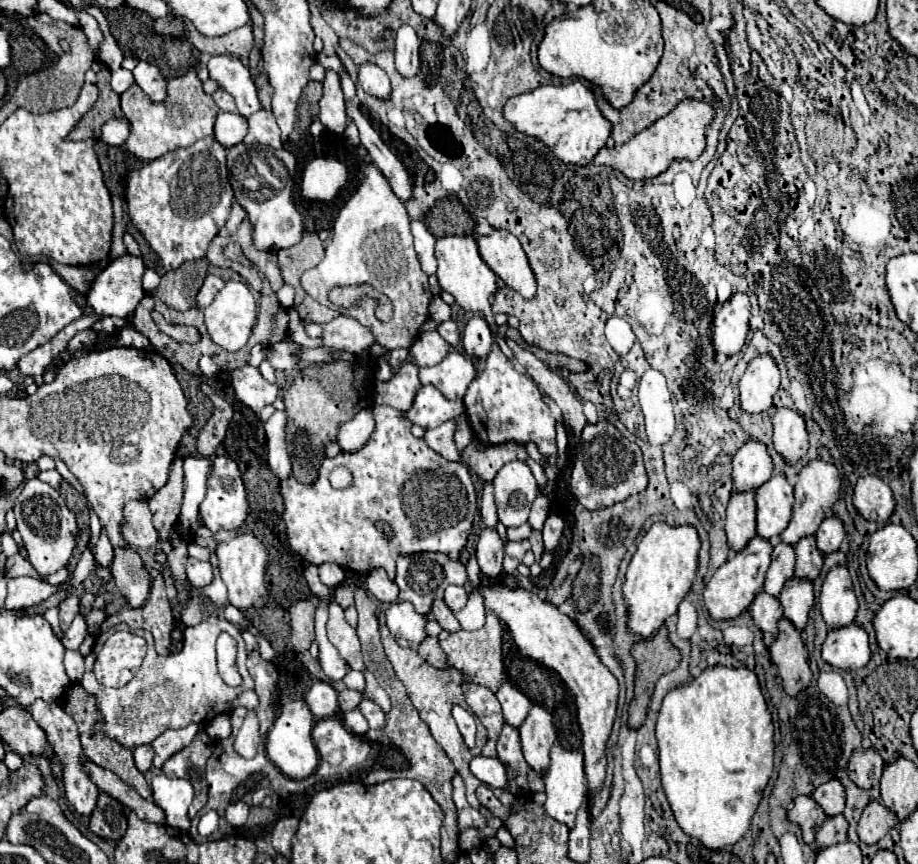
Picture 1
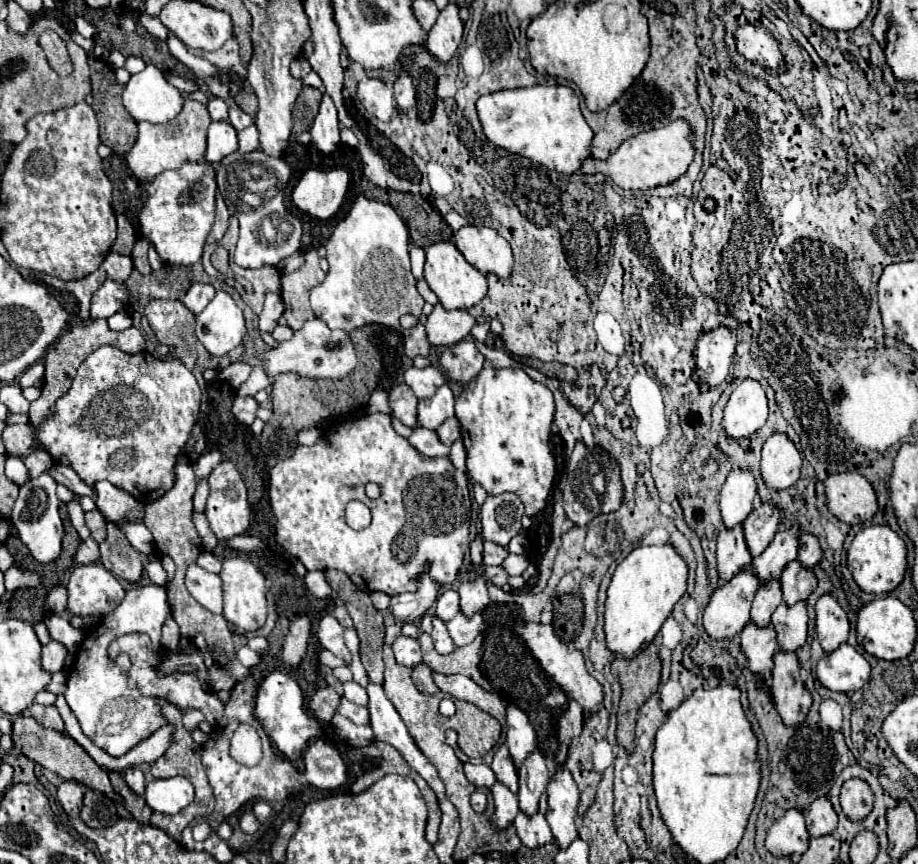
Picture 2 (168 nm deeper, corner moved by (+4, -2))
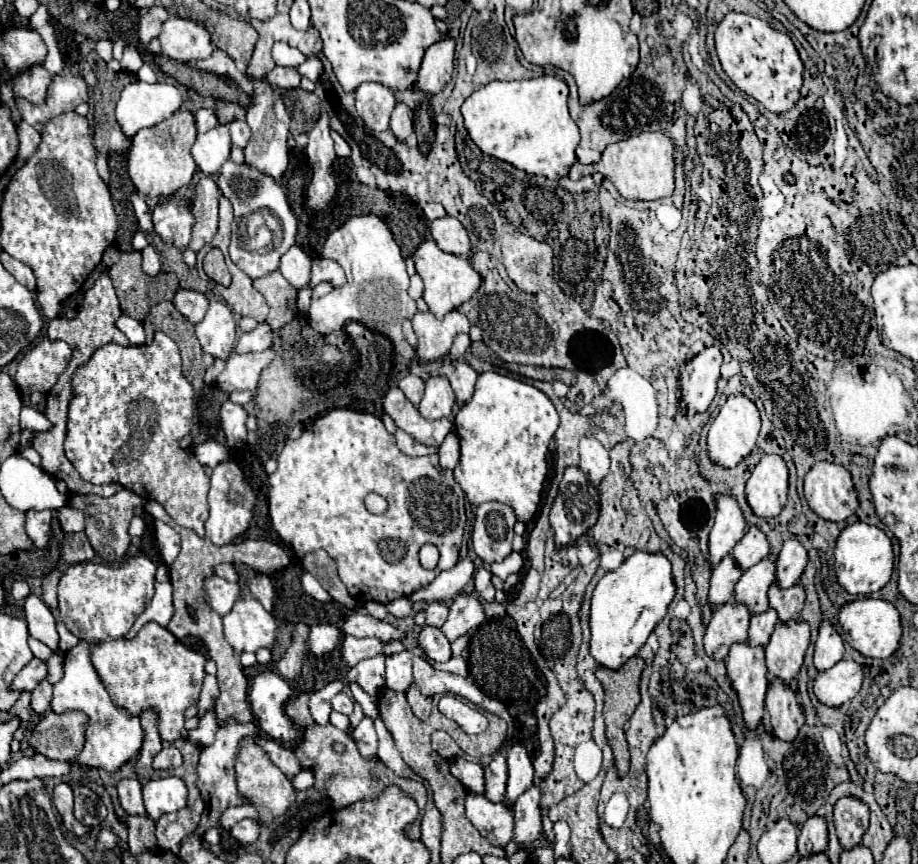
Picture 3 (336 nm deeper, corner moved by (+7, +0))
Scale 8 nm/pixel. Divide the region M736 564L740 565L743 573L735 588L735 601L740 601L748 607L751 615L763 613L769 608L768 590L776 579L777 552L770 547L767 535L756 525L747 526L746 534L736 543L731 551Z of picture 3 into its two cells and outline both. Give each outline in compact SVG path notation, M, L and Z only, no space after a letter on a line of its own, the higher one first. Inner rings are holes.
M756 525L747 526L746 534L736 543L731 555L734 556L736 564L742 570L749 569L763 560L764 556L771 551L767 535Z
M773 550L749 569L743 570L735 588L735 601L748 607L751 615L769 608L768 590L776 579L777 552Z

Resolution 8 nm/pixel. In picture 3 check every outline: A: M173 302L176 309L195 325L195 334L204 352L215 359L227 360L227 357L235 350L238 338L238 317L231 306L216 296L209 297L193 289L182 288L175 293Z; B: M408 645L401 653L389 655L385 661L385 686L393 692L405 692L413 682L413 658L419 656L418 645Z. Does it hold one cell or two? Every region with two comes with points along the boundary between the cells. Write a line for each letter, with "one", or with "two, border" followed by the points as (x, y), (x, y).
A: two, border (210, 297), (203, 317), (195, 326)
B: one

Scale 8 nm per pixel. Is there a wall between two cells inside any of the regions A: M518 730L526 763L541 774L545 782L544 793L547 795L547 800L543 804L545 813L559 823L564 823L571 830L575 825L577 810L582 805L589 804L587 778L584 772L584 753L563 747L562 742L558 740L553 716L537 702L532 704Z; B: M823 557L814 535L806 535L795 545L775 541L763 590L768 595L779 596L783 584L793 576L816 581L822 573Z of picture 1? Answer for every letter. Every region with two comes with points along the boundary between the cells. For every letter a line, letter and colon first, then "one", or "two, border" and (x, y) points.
A: two, border (557, 740), (549, 749), (549, 760), (547, 765), (541, 770), (541, 774)
B: two, border (795, 545), (795, 560), (794, 575)

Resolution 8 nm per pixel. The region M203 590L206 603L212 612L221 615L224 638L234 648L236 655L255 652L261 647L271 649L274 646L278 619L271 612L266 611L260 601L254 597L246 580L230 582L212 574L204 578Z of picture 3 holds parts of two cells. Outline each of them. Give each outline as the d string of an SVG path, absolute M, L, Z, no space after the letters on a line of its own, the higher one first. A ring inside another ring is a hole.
M216 574L204 578L203 590L207 605L212 612L221 616L232 610L241 595L237 582L230 582Z
M240 579L237 585L240 586L241 590L239 599L236 600L228 614L221 616L224 638L234 648L236 655L255 652L261 647L271 649L275 644L278 619L271 612L266 611L260 601L254 597L246 580Z

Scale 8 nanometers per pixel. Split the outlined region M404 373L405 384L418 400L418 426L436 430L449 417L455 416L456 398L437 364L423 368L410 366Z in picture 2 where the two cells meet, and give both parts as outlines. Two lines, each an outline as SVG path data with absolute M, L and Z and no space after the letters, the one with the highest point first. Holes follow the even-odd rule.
M437 364L423 368L410 366L404 373L404 382L413 390L417 400L431 398L439 387L447 383Z
M449 384L442 385L435 395L425 400L418 400L418 426L436 430L449 417L455 416L454 402L456 398Z

